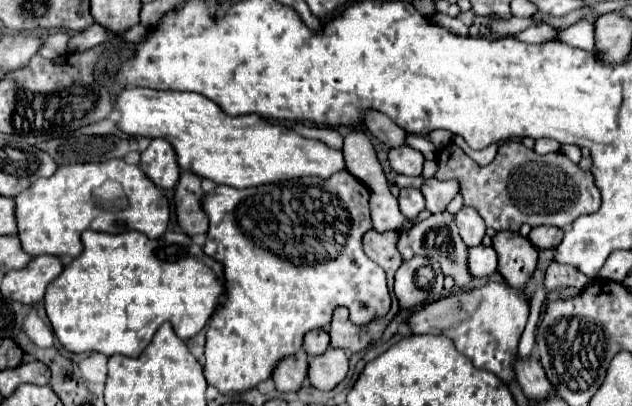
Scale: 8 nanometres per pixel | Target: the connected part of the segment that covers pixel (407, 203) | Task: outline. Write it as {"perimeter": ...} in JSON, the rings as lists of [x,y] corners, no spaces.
{"perimeter":[[[401,189],[399,193],[399,211],[405,219],[417,219],[417,215],[425,209],[425,199],[419,189]]]}

